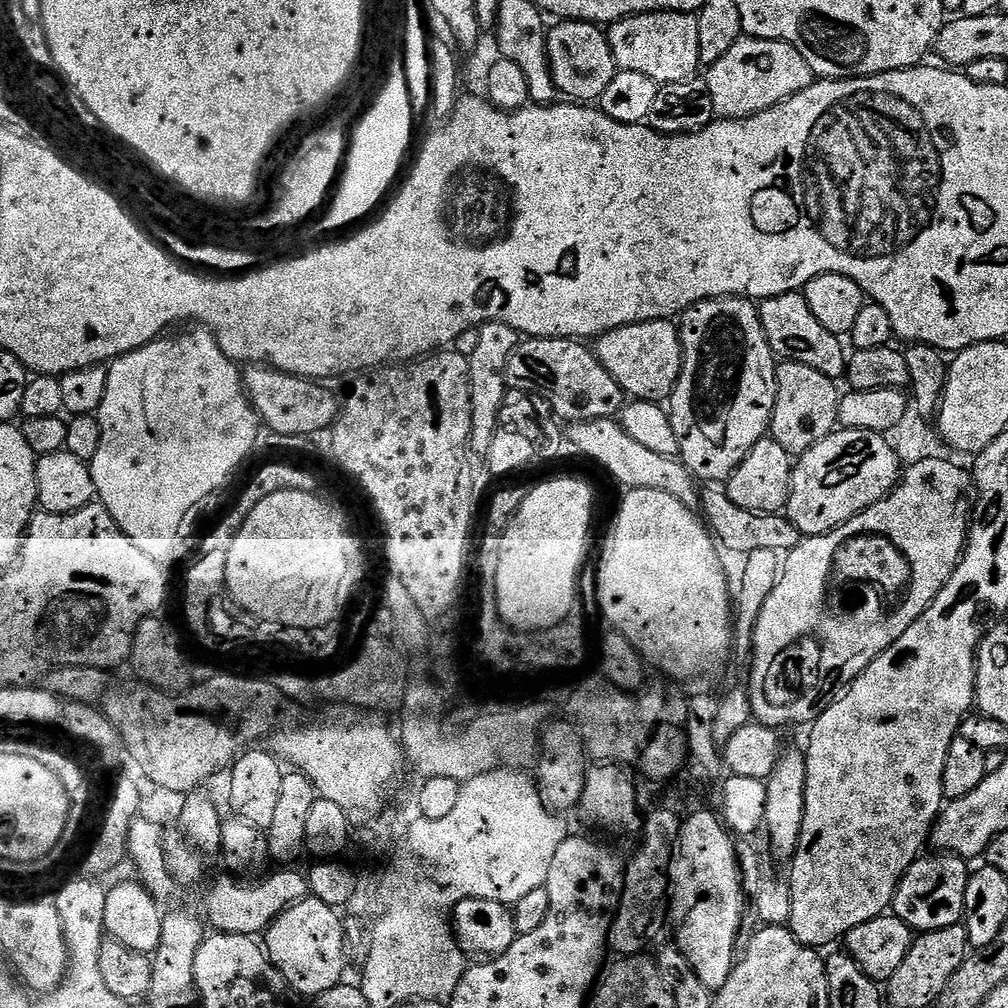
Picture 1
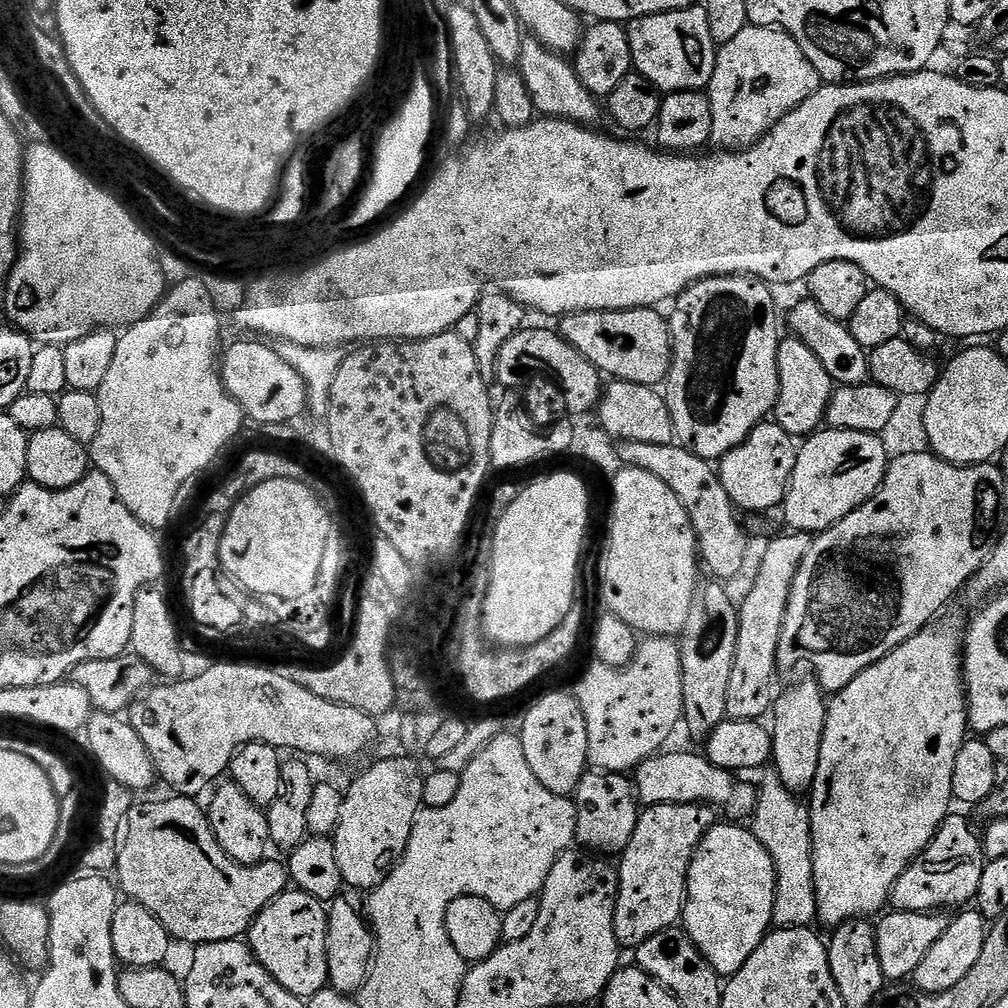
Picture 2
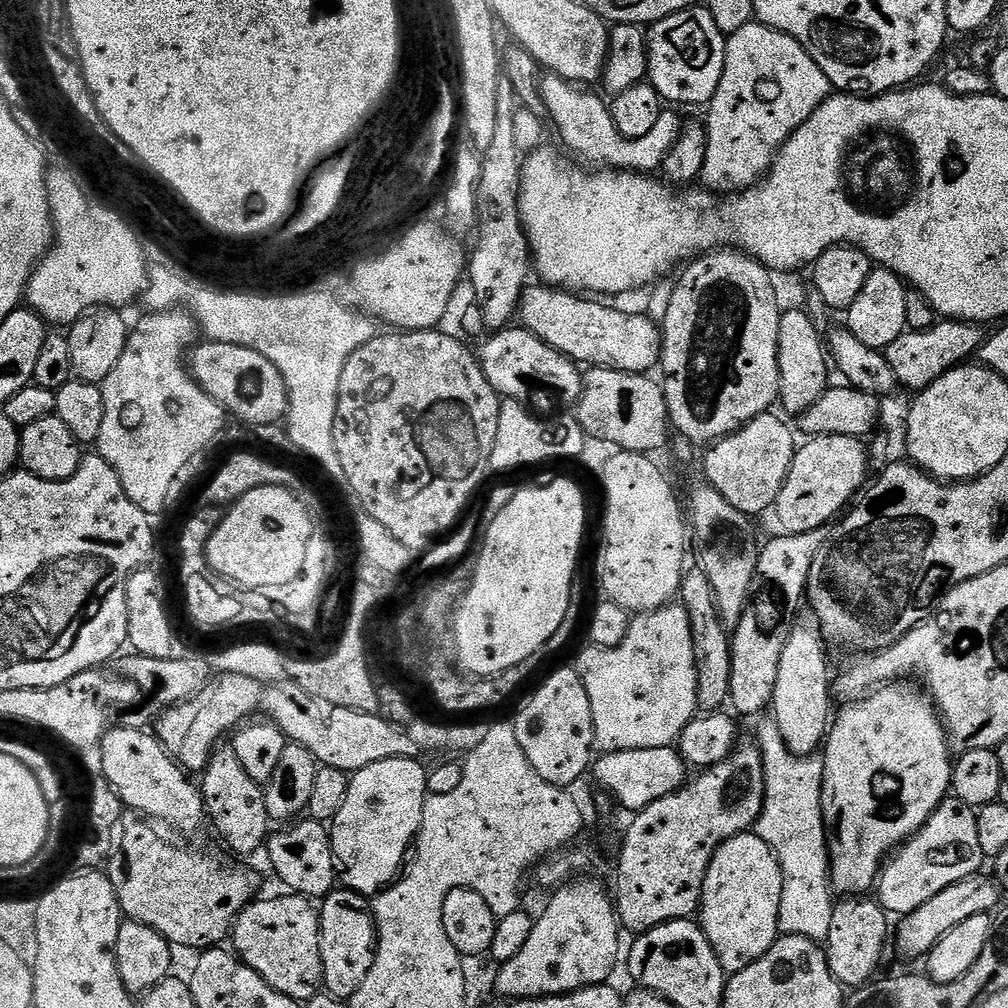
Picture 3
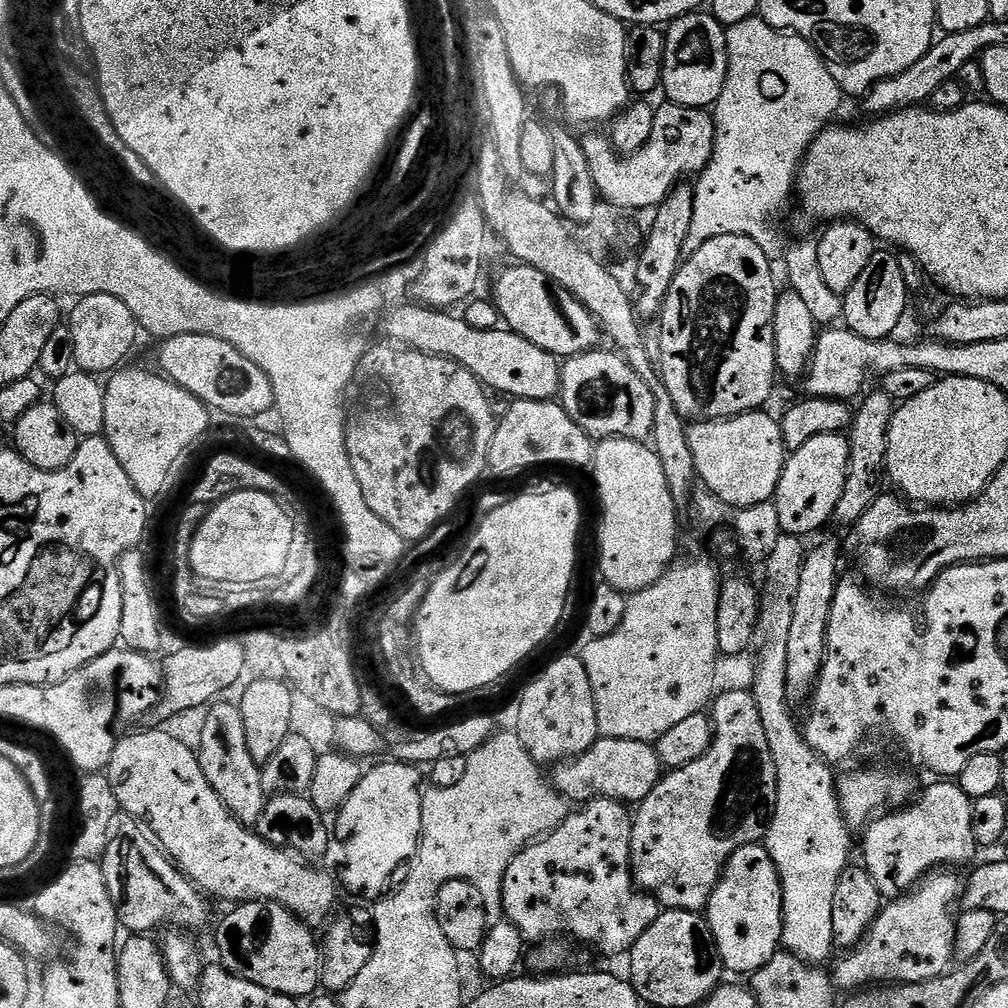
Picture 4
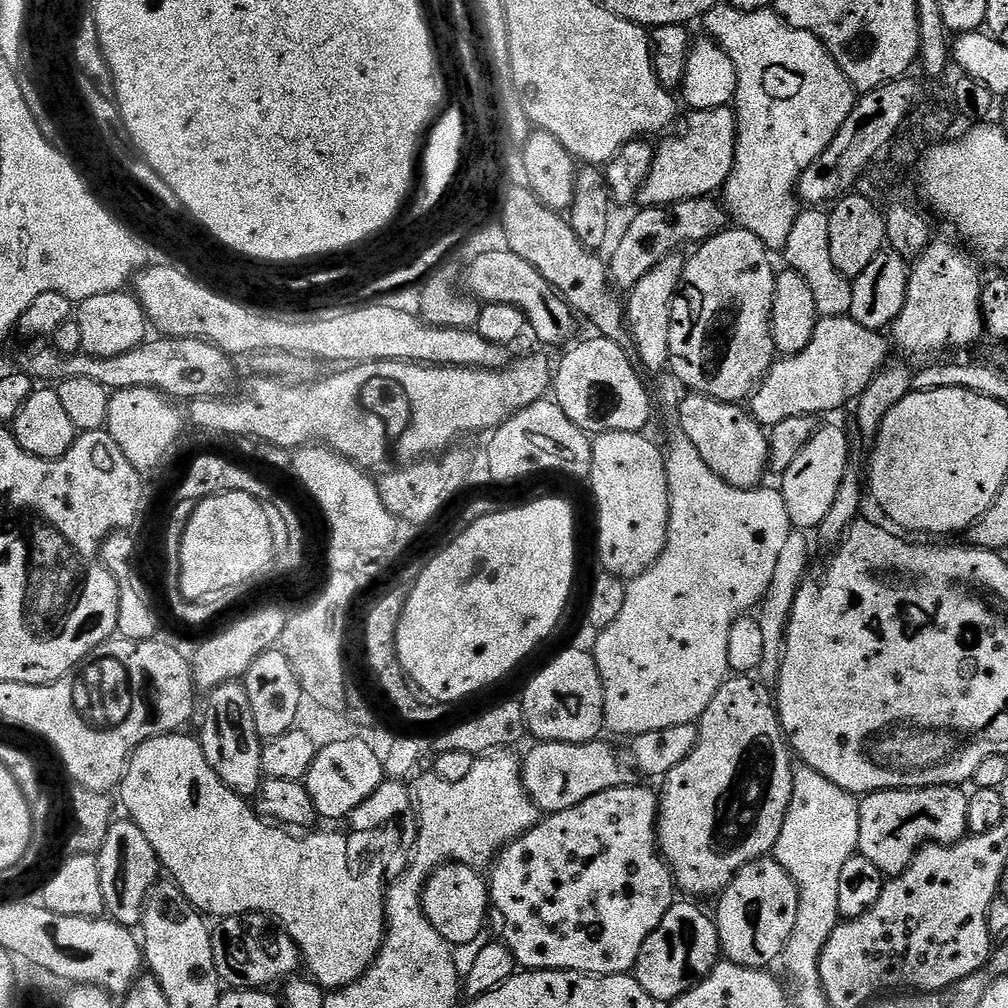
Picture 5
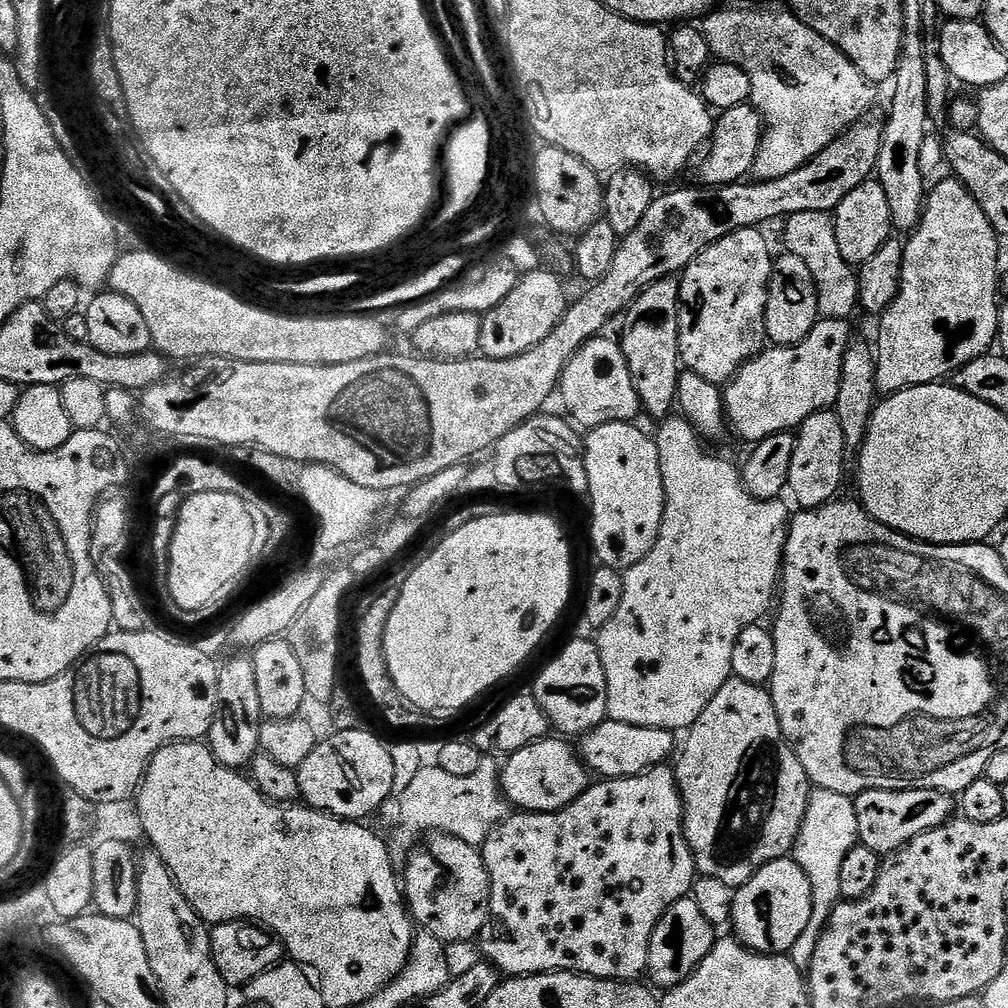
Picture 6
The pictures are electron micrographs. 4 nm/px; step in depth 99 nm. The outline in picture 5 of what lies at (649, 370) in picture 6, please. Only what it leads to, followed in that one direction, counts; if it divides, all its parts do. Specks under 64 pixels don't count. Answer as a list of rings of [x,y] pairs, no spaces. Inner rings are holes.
[[[673,254],[662,258],[654,270],[650,270],[627,293],[626,327],[630,337],[631,347],[636,347],[634,356],[641,365],[645,364],[652,372],[663,373],[668,368],[670,358],[670,310],[672,299],[680,285],[685,257]]]

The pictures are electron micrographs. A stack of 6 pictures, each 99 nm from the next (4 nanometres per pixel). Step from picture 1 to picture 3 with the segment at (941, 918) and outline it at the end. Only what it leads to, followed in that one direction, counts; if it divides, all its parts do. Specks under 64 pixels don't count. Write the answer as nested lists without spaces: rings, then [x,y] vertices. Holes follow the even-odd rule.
[[[945,798],[930,814],[926,826],[905,840],[894,855],[881,867],[878,877],[878,903],[885,912],[903,918],[918,910],[930,898],[942,894],[946,886],[977,875],[986,864],[982,845],[978,842],[976,812],[955,798]]]

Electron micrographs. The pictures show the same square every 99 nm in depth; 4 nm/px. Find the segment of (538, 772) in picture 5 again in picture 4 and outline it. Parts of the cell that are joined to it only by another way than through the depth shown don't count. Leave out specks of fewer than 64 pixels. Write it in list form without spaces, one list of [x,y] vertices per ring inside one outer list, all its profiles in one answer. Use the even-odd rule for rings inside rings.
[[[605,735],[575,760],[562,760],[550,772],[550,783],[565,800],[618,800],[622,804],[638,806],[660,781],[662,765],[655,747],[646,740],[618,738]]]

